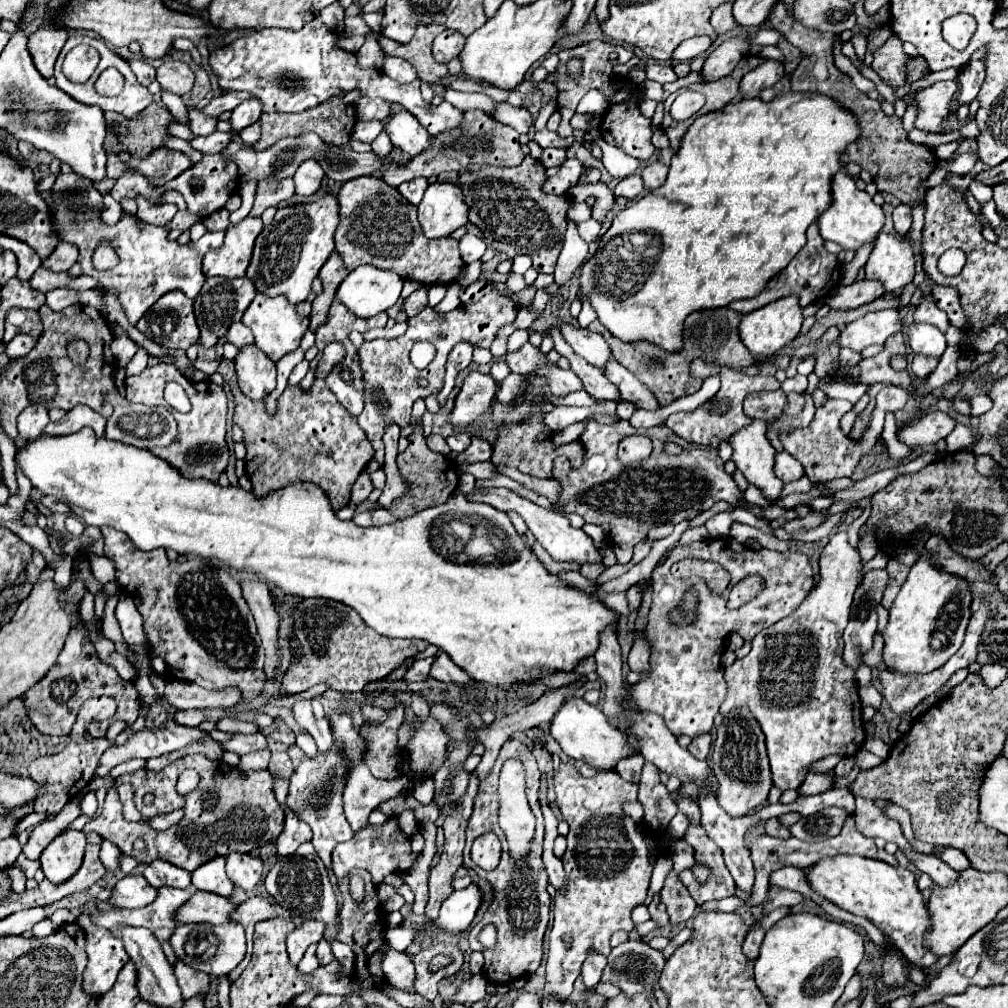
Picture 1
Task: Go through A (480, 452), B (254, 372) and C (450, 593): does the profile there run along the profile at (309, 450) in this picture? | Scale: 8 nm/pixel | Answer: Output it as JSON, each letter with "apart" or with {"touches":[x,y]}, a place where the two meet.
{"A":"apart","B":{"touches":[242,391]},"C":{"touches":[295,482]}}

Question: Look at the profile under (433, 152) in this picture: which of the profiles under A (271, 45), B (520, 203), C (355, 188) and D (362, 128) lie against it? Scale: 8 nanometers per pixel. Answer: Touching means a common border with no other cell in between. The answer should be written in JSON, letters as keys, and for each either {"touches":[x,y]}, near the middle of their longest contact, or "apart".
{"A":{"touches":[450,128]},"B":{"touches":[500,165]},"C":{"touches":[385,182]},"D":"apart"}

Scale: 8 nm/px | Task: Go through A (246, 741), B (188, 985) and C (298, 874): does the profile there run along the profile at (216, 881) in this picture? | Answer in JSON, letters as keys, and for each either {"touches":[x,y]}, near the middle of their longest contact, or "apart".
{"A":"apart","B":"apart","C":"apart"}

